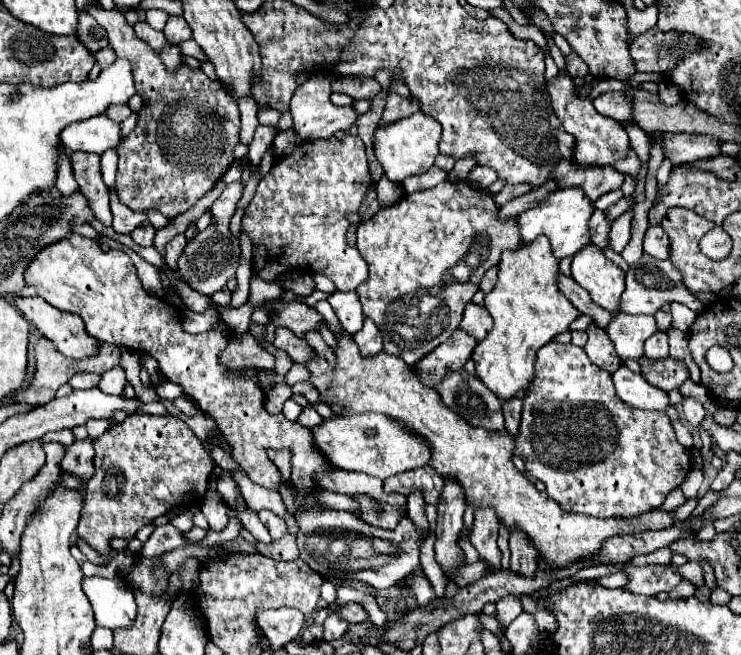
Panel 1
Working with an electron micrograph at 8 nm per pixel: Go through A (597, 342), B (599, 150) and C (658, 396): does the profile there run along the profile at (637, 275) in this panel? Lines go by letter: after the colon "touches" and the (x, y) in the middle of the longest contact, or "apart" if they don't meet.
A: apart
B: apart
C: apart

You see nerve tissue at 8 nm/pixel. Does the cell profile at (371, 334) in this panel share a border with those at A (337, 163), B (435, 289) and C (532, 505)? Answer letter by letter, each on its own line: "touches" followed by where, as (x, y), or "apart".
A: apart
B: touches (378, 330)
C: touches (359, 349)

